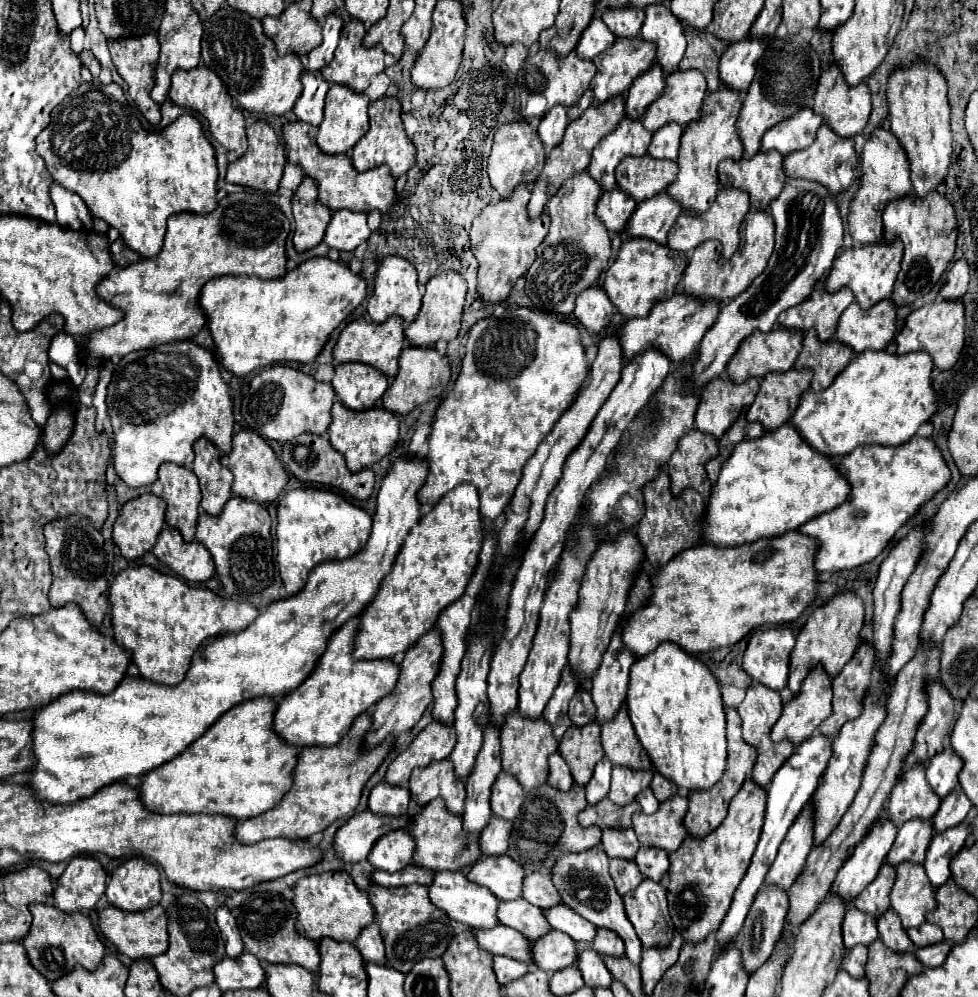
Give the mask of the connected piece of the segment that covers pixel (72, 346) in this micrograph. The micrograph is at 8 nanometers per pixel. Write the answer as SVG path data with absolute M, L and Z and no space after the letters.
M60 332L52 338L52 344L50 344L50 352L48 352L50 360L60 364L62 368L68 370L70 374L70 381L74 385L74 388L78 390L86 376L86 368L80 364L80 358L78 358L78 348L76 348L76 342L72 336L68 336L66 332Z

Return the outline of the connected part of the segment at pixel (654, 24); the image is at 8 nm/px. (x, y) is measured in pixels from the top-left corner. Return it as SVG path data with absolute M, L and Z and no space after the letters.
M664 4L648 6L640 36L656 44L656 62L664 68L664 72L672 72L672 68L678 66L686 50L684 28Z

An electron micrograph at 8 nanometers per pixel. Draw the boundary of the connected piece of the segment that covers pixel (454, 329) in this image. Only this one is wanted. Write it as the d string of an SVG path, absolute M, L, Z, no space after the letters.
M448 270L442 274L436 274L436 278L426 282L426 292L422 296L422 308L416 316L416 320L406 328L406 338L412 346L432 346L438 340L454 340L460 330L460 318L464 308L464 296L466 296L466 282L460 274Z

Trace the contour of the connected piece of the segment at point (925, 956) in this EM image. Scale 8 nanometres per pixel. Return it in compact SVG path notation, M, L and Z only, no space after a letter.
M944 940L944 942L938 942L938 944L926 946L926 948L918 948L918 950L916 950L916 956L920 958L920 962L922 962L926 968L936 968L936 966L944 964L950 948L952 948L952 946Z

